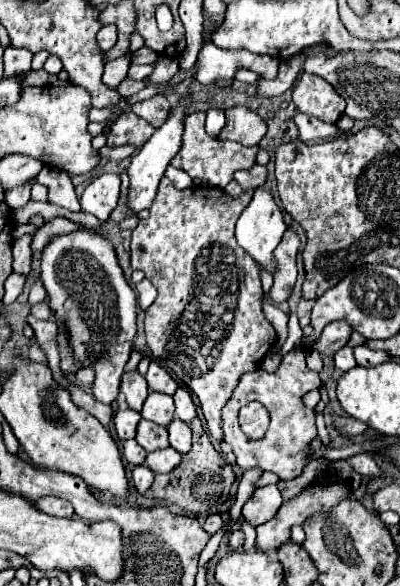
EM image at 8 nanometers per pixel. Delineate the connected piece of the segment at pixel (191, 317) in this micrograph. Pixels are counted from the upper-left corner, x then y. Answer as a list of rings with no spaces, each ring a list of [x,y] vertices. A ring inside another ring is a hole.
[[[162,177],[148,219],[140,219],[138,227],[132,231],[132,269],[144,271],[146,279],[150,279],[158,289],[156,301],[146,309],[146,343],[152,355],[164,361],[162,367],[174,379],[190,387],[198,397],[212,441],[222,441],[220,409],[232,397],[240,375],[258,369],[264,355],[276,343],[276,331],[260,307],[264,291],[256,261],[236,243],[234,237],[234,223],[248,205],[250,197],[252,191],[244,191],[240,199],[232,199],[222,189],[204,185],[178,191],[168,177]]]

